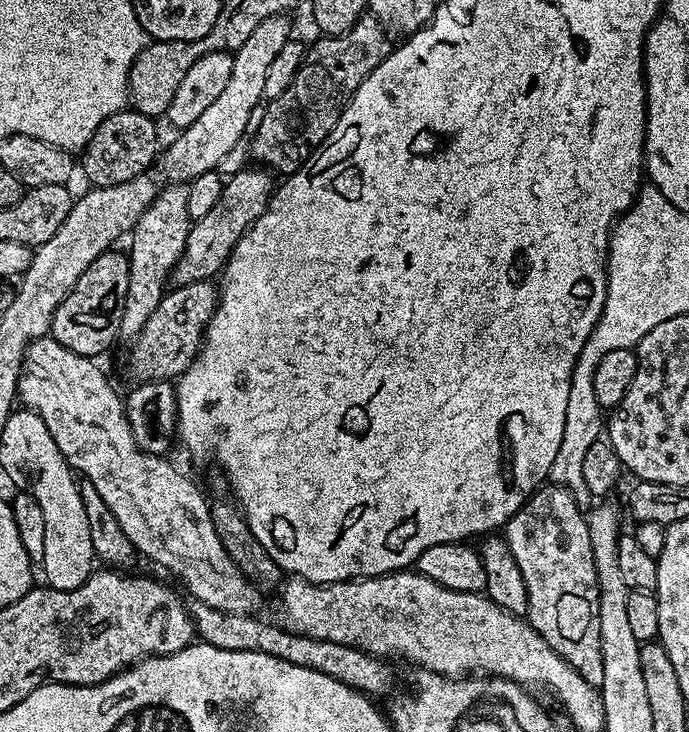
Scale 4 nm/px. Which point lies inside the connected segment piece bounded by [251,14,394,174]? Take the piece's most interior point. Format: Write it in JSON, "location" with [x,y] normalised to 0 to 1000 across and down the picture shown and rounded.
{"location":[422,176]}

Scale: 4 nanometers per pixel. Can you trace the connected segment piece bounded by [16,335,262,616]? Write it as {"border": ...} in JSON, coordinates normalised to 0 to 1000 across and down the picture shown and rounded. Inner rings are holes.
{"border":[[[67,458],[60,464],[49,466],[45,473],[35,480],[35,493],[29,501],[29,515],[26,516],[26,546],[36,559],[52,563],[54,568],[61,571],[67,579],[73,594],[78,598],[80,608],[90,617],[90,624],[100,634],[106,646],[122,649],[120,654],[131,664],[136,664],[136,669],[142,669],[142,676],[148,679],[148,686],[154,686],[154,691],[160,691],[165,708],[171,708],[171,719],[177,719],[177,725],[183,728],[183,735],[189,735],[189,740],[197,747],[199,755],[206,761],[210,760],[215,765],[222,765],[226,770],[234,770],[244,781],[251,781],[258,791],[267,796],[269,803],[277,810],[276,814],[324,836],[338,836],[340,839],[351,839],[363,842],[376,837],[379,810],[374,807],[370,798],[364,798],[351,784],[351,779],[345,779],[345,773],[340,773],[340,768],[334,762],[334,757],[328,757],[328,746],[322,746],[322,735],[316,735],[316,724],[311,724],[311,713],[308,712],[308,695],[305,693],[303,679],[296,679],[290,673],[290,667],[271,650],[267,645],[260,645],[253,635],[238,623],[225,623],[216,617],[209,617],[197,604],[194,604],[194,593],[189,587],[189,579],[184,568],[180,566],[180,546],[173,541],[165,531],[157,526],[157,519],[151,515],[148,504],[139,499],[141,493],[132,486],[115,486],[102,478],[96,478],[96,473],[90,473],[81,464],[75,463],[74,458]]]}

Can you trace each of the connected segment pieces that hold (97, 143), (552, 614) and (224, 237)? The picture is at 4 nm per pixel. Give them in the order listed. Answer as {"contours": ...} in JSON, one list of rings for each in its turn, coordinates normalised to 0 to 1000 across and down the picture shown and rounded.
{"contours":[[[[196,150],[160,156],[160,161],[154,161],[142,178],[136,178],[131,194],[115,214],[113,224],[122,228],[122,240],[129,246],[126,250],[142,257],[158,257],[189,249],[200,238],[215,235],[229,213],[226,169],[222,160]]],[[[800,658],[791,660],[778,668],[768,678],[765,686],[737,709],[736,716],[729,723],[731,739],[740,746],[746,762],[752,766],[752,779],[758,779],[758,790],[763,790],[763,809],[766,817],[766,840],[763,843],[768,852],[775,861],[781,861],[781,866],[794,880],[807,889],[807,892],[821,903],[826,910],[839,921],[845,921],[845,926],[851,926],[851,932],[861,937],[869,937],[874,932],[874,883],[871,881],[871,862],[868,861],[868,784],[862,779],[862,751],[856,751],[856,724],[849,701],[833,686],[833,680],[819,667],[811,667]]],[[[364,227],[356,235],[343,235],[327,245],[322,270],[302,291],[280,305],[270,325],[270,336],[253,363],[247,383],[251,389],[293,385],[318,378],[325,370],[325,359],[334,352],[345,325],[357,320],[361,309],[389,287],[389,276],[398,261],[396,242],[376,228]]]]}

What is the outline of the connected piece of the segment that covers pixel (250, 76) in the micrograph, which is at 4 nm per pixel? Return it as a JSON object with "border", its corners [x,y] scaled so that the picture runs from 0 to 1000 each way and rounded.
{"border":[[[412,19],[386,25],[386,30],[379,30],[369,46],[363,46],[363,52],[357,52],[357,57],[341,67],[334,107],[322,122],[322,128],[316,128],[316,135],[287,160],[287,167],[266,176],[257,184],[261,187],[239,208],[237,204],[231,209],[224,236],[226,235],[229,245],[238,246],[232,249],[271,249],[287,243],[287,238],[315,234],[321,228],[318,224],[341,205],[354,179],[357,186],[367,168],[369,154],[383,137],[386,96],[392,96],[403,68],[409,68],[409,63],[415,63],[425,48],[424,33],[418,26]]]}

